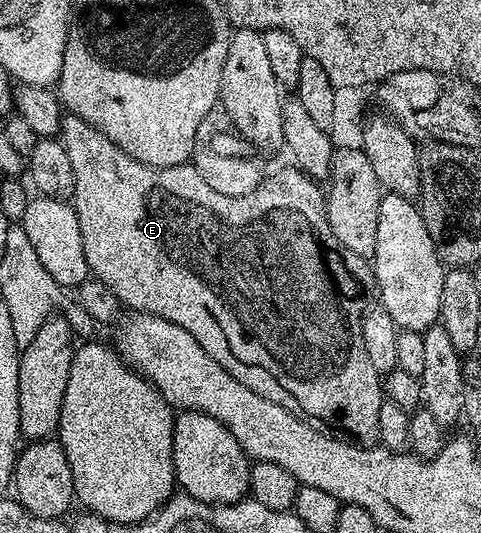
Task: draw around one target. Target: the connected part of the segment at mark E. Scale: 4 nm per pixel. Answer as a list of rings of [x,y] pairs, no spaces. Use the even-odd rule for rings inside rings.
[[[66,114],[61,121],[59,138],[67,149],[67,157],[71,160],[71,170],[75,172],[75,189],[71,200],[77,211],[79,233],[83,241],[83,257],[87,257],[89,274],[94,279],[103,281],[111,293],[121,303],[122,308],[133,313],[163,317],[179,329],[187,329],[205,352],[235,381],[243,381],[247,389],[259,393],[259,397],[267,397],[267,401],[275,401],[275,405],[283,405],[287,413],[299,417],[307,425],[324,431],[330,435],[344,437],[358,445],[373,445],[378,442],[379,409],[383,402],[383,379],[371,365],[371,357],[367,357],[367,349],[363,349],[363,329],[361,320],[365,318],[367,304],[370,302],[369,290],[375,287],[372,266],[363,258],[347,249],[339,242],[339,237],[331,233],[331,225],[325,216],[325,195],[316,182],[304,171],[289,165],[286,171],[277,171],[266,178],[251,193],[240,197],[231,197],[227,193],[215,193],[207,181],[192,165],[180,167],[149,167],[131,158],[115,141],[111,141],[95,125],[83,121],[77,115]]]

